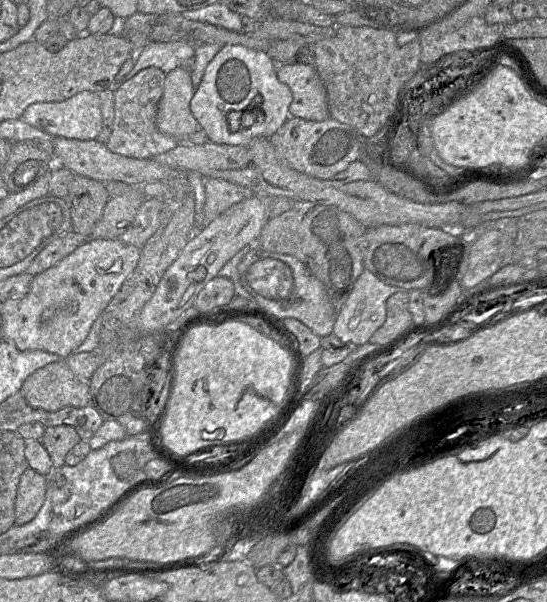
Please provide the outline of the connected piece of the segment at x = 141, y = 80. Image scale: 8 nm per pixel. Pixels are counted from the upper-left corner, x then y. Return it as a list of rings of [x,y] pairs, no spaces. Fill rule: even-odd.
[[[148,67],[114,88],[113,129],[106,143],[113,152],[135,159],[152,159],[178,146],[179,140],[162,134],[156,126],[159,100],[163,94],[165,73],[156,67]]]

